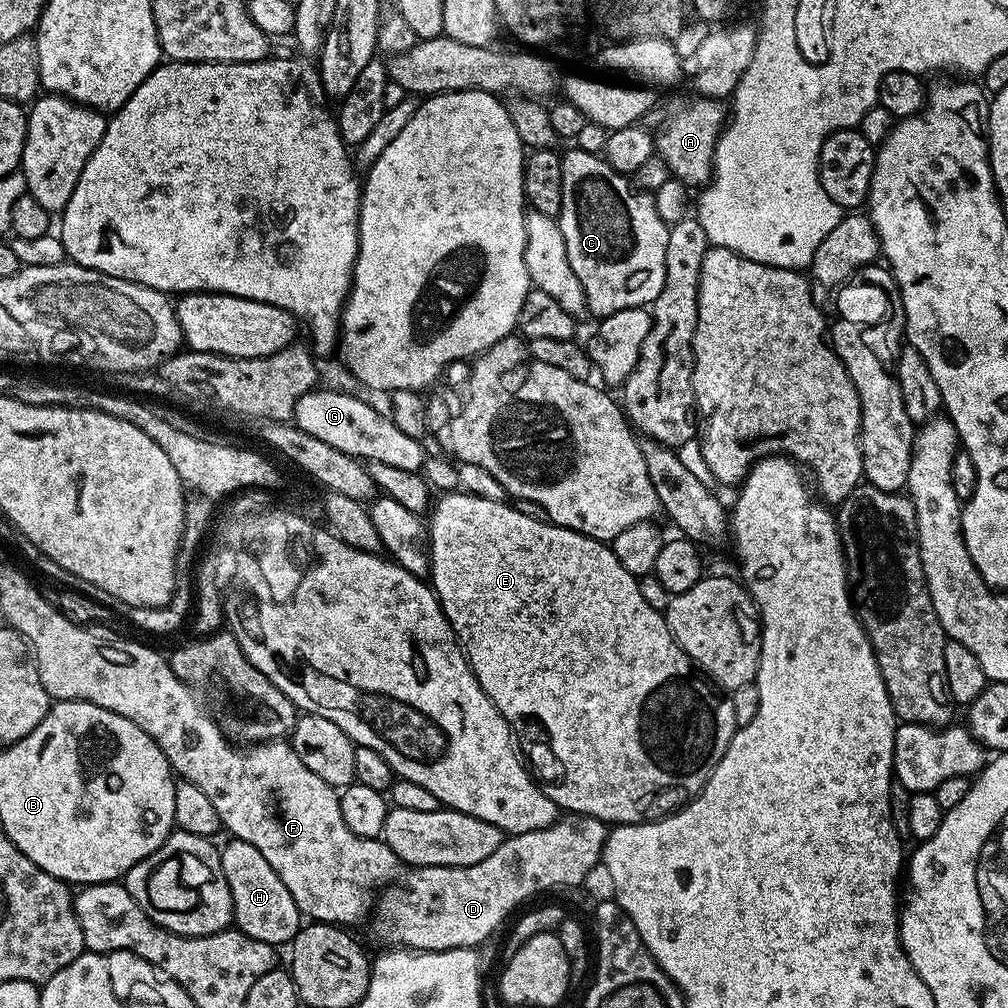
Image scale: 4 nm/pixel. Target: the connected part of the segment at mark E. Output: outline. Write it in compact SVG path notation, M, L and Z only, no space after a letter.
M464 490L445 491L436 497L426 520L430 587L464 650L464 657L472 667L476 681L506 718L506 722L513 726L519 726L523 720L537 720L540 723L548 739L548 748L560 763L560 773L549 784L543 785L544 793L556 803L557 809L577 816L593 816L609 826L647 824L650 820L659 820L661 816L675 812L699 794L722 754L726 754L726 746L730 746L738 727L731 695L725 694L697 671L692 659L670 634L663 615L654 610L646 598L642 598L639 579L618 562L611 547L605 541L578 534L548 520L536 521L522 514L512 502L507 504L504 500L475 496Z

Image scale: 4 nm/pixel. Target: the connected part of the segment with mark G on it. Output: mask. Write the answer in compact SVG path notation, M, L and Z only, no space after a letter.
M322 388L302 394L294 417L296 427L326 442L326 446L342 450L342 454L350 454L361 462L373 460L386 462L386 466L398 466L398 470L421 471L426 457L421 441L404 434L392 417L383 411L380 413L374 405L348 392L331 392Z

